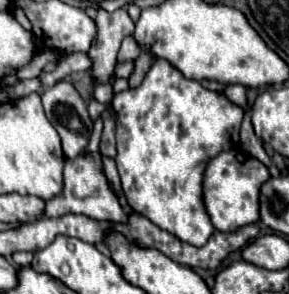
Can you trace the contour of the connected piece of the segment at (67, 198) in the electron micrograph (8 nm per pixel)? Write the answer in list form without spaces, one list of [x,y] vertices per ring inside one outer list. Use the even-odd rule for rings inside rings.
[[[95,132],[91,136],[89,146],[81,156],[65,162],[63,192],[45,202],[45,216],[61,216],[67,212],[85,214],[93,220],[111,220],[111,222],[121,222],[121,224],[127,222],[127,214],[123,208],[119,208],[119,200],[109,190],[107,178],[103,174],[103,166],[101,166],[101,158],[99,158],[99,132]]]

